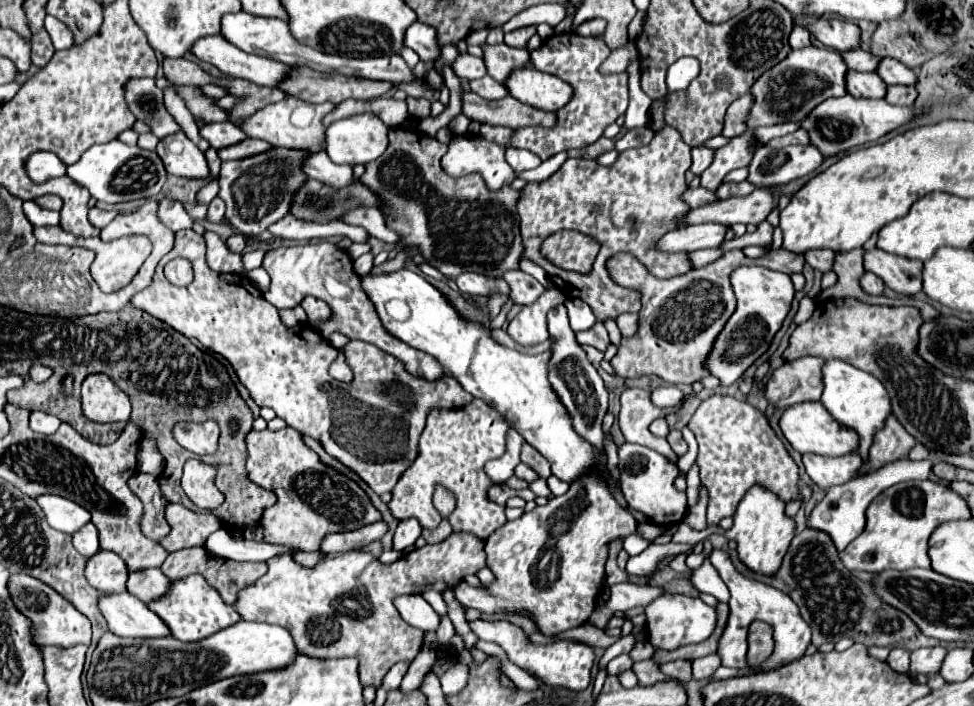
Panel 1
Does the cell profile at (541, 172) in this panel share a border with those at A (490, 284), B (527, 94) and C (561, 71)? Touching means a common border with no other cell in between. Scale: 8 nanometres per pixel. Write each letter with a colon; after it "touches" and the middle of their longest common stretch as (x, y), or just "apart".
A: apart
B: apart
C: touches (554, 154)

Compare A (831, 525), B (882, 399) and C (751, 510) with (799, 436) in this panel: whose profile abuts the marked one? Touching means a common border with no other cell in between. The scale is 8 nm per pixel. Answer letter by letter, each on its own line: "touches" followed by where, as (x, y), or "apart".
A: apart
B: touches (842, 423)
C: apart

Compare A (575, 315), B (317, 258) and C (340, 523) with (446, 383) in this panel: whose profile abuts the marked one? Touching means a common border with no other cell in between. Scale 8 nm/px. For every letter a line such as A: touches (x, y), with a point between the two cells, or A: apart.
A: apart
B: touches (398, 360)
C: touches (296, 429)

